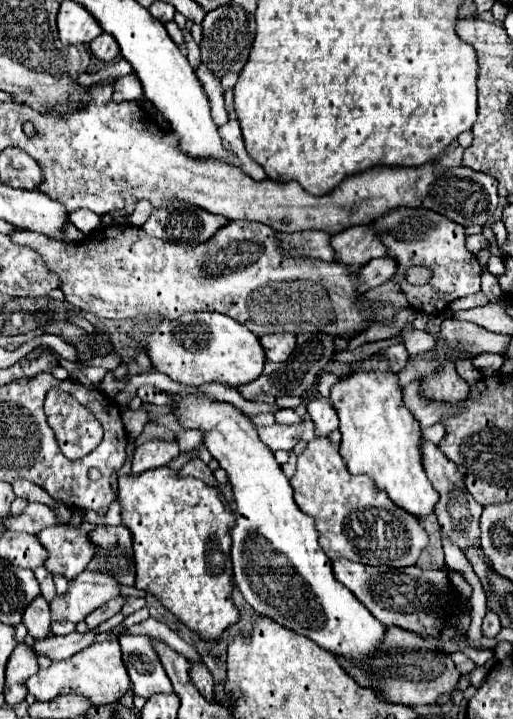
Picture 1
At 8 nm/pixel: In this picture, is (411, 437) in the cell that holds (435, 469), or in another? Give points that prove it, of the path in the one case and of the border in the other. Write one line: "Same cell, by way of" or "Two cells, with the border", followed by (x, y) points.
Two cells, with the border (423, 440), (421, 446), (423, 468), (430, 483), (439, 495), (439, 501), (436, 503), (434, 512)

